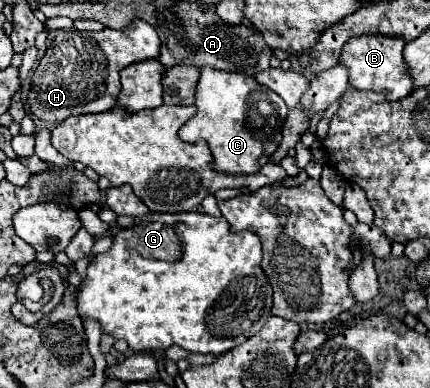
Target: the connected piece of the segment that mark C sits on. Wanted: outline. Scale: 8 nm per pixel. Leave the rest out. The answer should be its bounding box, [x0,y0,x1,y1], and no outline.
[179,66,287,174]

